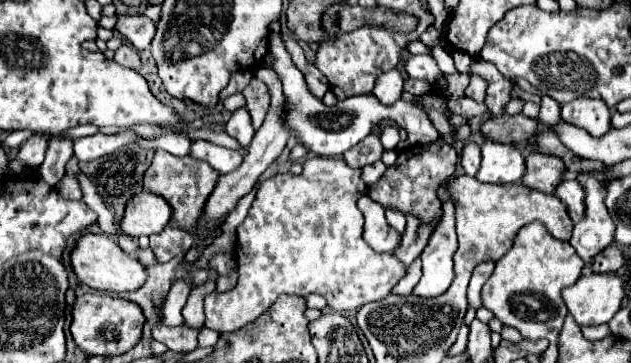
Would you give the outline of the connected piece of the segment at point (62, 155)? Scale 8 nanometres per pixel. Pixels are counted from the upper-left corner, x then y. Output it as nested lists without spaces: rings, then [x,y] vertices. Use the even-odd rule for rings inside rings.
[[[71,138],[51,140],[47,154],[45,154],[45,162],[39,166],[39,176],[49,186],[55,186],[65,176],[65,164],[71,156],[73,156],[73,140]]]

